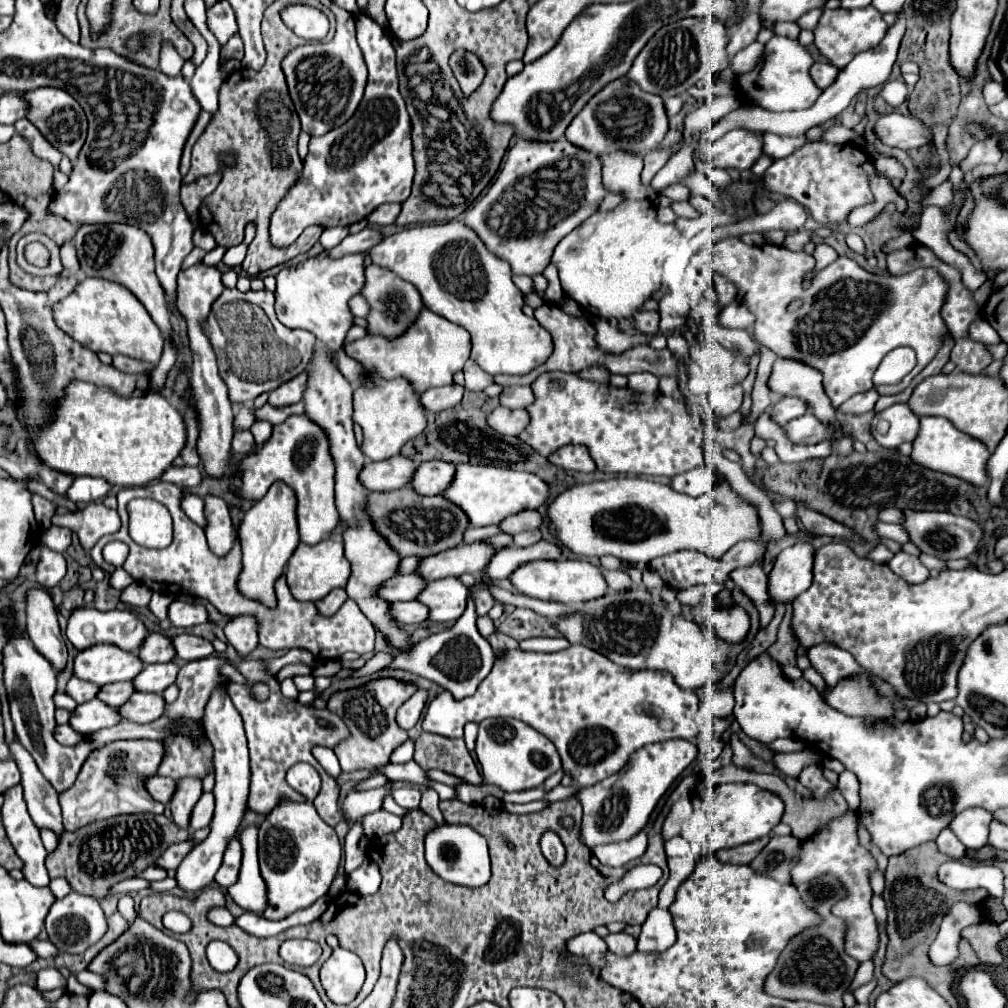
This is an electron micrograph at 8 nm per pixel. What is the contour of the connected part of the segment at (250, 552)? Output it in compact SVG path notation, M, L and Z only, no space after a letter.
M275 482L267 494L245 512L243 522L239 526L239 538L243 548L243 572L239 576L239 590L253 600L263 602L269 608L275 608L275 580L283 574L287 560L295 552L299 544L297 532L297 514L295 514L295 492L283 484Z

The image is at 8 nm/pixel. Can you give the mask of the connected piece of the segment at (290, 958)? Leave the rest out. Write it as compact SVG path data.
M285 940L281 944L281 958L291 966L311 966L319 960L321 946L313 940Z

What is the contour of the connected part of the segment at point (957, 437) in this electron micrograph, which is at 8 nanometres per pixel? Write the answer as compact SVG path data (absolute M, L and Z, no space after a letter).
M921 418L921 430L913 442L911 458L925 468L963 478L973 486L987 486L987 460L991 458L991 452L987 452L987 446L983 446L979 440L967 436L965 432L959 432L947 418Z

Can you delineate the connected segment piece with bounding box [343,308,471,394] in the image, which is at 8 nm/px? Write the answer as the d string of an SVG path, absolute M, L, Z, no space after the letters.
M423 308L415 320L415 324L411 324L411 328L407 328L407 332L403 332L397 338L385 338L379 334L367 334L361 340L343 344L343 352L357 360L369 374L379 376L379 378L407 378L407 382L411 382L411 386L415 388L415 392L425 392L433 386L447 386L453 382L453 374L463 370L463 364L469 360L469 352L471 352L471 342L469 342L469 332L445 318L441 318L439 314Z

